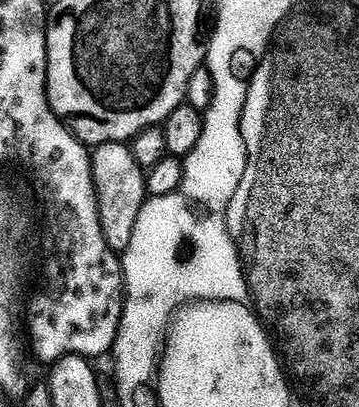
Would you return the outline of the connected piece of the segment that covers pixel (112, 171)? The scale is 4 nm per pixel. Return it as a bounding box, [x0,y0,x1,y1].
[90,143,148,253]

